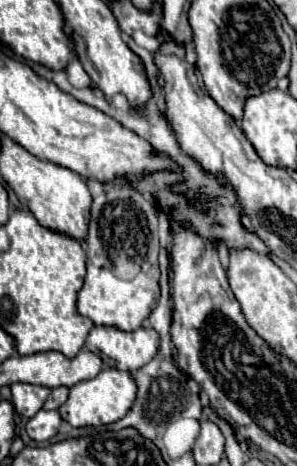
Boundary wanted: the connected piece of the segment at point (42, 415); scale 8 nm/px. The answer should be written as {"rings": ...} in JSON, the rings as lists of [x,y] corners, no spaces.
{"rings":[[[39,410],[25,426],[27,434],[31,440],[35,442],[45,442],[49,438],[53,438],[59,430],[59,424],[61,424],[61,416],[57,410]]]}

